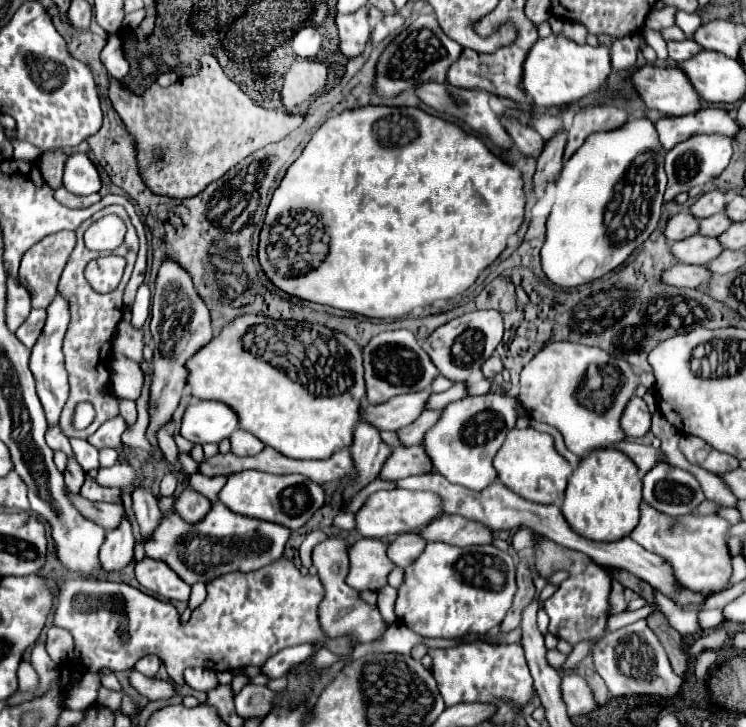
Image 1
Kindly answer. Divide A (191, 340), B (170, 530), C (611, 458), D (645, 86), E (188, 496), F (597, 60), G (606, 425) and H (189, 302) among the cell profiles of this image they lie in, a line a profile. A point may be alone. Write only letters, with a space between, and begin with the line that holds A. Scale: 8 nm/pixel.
A H
B
C
D
E
F
G

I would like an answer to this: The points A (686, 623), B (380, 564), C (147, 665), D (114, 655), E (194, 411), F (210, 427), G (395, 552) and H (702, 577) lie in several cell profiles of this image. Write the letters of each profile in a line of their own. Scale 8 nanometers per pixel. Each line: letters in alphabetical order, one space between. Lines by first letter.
A
B
C
D
E F
G
H

